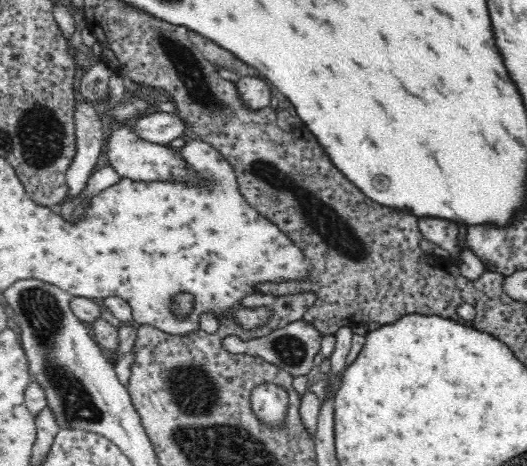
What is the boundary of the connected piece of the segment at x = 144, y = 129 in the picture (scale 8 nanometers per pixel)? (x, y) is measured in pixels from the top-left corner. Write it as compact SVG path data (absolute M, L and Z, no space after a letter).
M155 112L135 121L137 135L157 144L169 144L188 128L187 120L178 113Z

